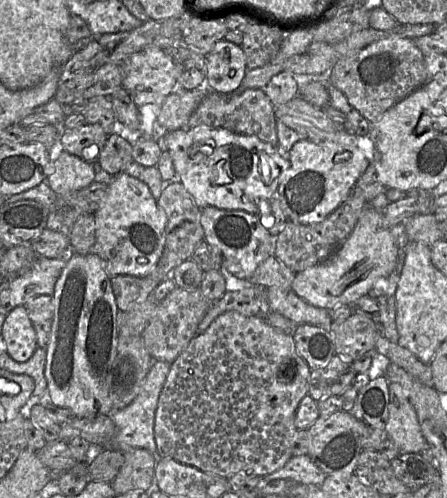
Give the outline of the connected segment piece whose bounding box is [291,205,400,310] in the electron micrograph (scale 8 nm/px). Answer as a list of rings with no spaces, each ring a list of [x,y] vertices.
[[[368,205],[351,234],[331,257],[296,273],[291,290],[310,305],[325,310],[350,305],[368,294],[379,277],[388,276],[394,270],[399,252],[390,229],[383,226],[381,211]]]

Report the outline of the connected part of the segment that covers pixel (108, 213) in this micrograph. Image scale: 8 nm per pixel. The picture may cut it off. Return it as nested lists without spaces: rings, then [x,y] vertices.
[[[126,173],[113,176],[94,216],[94,252],[102,259],[110,277],[145,277],[154,270],[165,246],[166,214],[146,183]]]

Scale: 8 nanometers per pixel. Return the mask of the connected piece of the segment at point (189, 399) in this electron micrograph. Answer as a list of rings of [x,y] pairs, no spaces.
[[[236,311],[219,315],[202,333],[198,333],[189,345],[170,364],[170,371],[159,397],[155,416],[155,441],[158,458],[172,458],[203,472],[226,479],[235,475],[265,476],[282,468],[292,457],[292,445],[297,428],[295,414],[302,398],[308,394],[311,369],[298,354],[293,336],[273,327],[267,318],[246,316]]]

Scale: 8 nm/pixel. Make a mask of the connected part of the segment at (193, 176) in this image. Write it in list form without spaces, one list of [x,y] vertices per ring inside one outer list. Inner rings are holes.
[[[145,104],[139,107],[140,126],[138,129],[130,129],[116,119],[112,133],[121,136],[129,143],[135,143],[141,136],[152,138],[158,142],[162,151],[169,151],[176,173],[181,177],[181,183],[199,208],[212,206],[224,210],[245,211],[255,215],[261,200],[269,201],[272,197],[276,197],[279,175],[290,167],[290,161],[279,151],[278,146],[274,147],[256,136],[238,134],[224,128],[198,126],[167,132],[157,122],[159,106]]]

